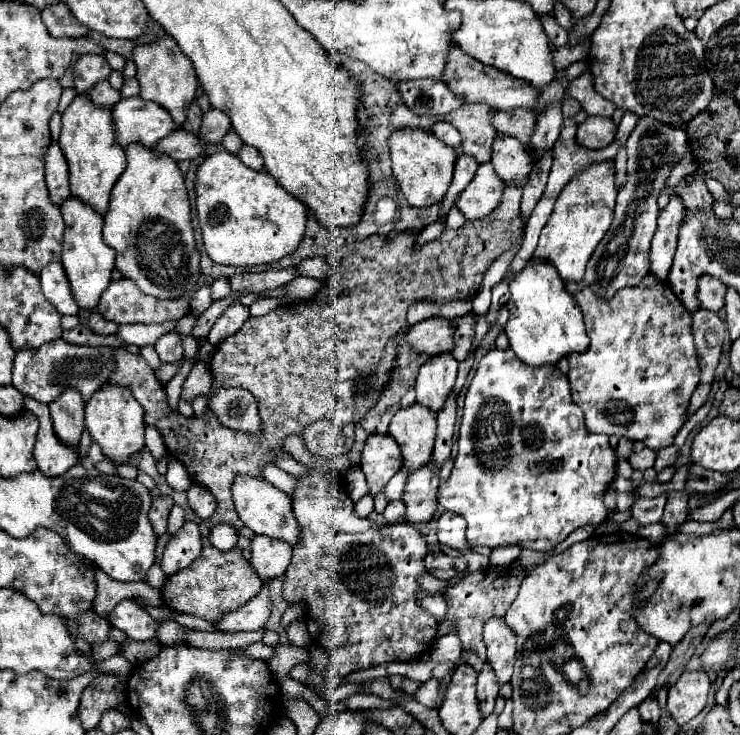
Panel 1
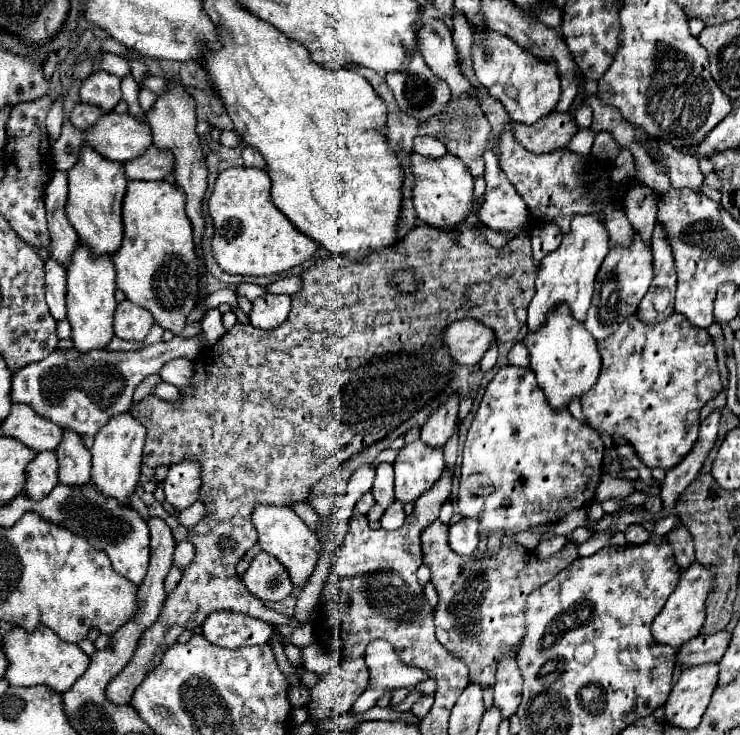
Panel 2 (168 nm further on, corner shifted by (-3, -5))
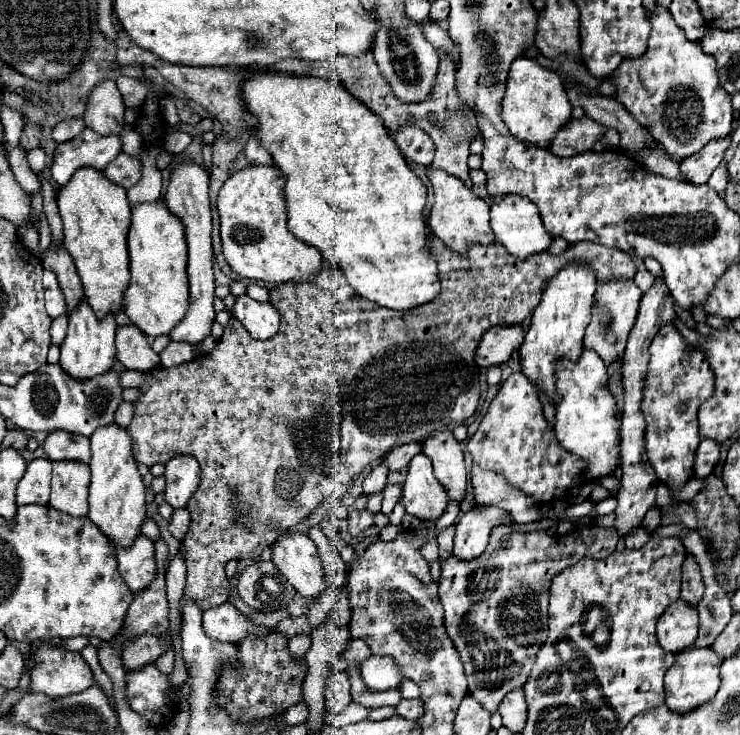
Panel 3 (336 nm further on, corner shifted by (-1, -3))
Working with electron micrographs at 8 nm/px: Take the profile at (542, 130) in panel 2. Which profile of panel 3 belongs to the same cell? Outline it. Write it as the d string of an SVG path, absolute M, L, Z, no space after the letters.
M590 117L572 119L556 133L550 151L558 157L574 157L578 153L586 153L594 147L596 141L602 139L606 131L608 127L592 121Z

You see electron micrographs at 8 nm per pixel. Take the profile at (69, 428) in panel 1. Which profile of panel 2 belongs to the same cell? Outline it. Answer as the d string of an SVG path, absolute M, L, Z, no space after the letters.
M64 431L64 439L60 441L56 455L60 463L60 469L58 469L60 483L84 485L90 481L92 457L90 457L90 451L84 447L82 437L76 435L76 431Z

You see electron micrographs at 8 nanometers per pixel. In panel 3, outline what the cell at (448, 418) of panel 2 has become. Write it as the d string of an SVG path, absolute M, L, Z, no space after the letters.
M438 431L422 443L422 453L430 457L434 465L434 475L446 489L448 499L462 503L466 497L466 467L460 443L454 439L452 431Z

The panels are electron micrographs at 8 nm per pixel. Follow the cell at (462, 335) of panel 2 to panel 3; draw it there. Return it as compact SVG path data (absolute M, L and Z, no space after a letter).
M494 325L490 327L476 351L476 363L480 367L492 367L506 363L514 351L520 349L524 339L522 325Z

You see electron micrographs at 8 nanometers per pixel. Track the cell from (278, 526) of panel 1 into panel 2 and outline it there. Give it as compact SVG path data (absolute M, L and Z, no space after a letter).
M256 505L252 511L252 523L258 531L258 543L260 547L274 555L290 573L290 579L294 585L304 585L306 579L312 575L316 561L320 557L322 545L312 529L292 511L292 507L276 507L276 505Z

